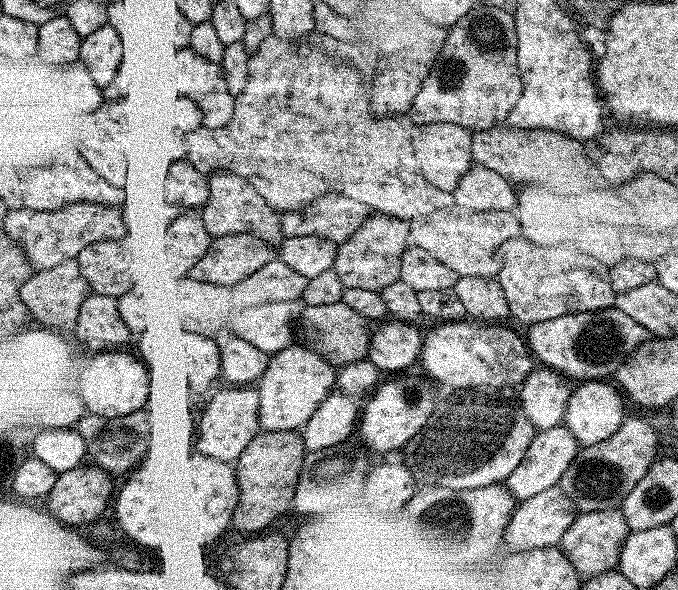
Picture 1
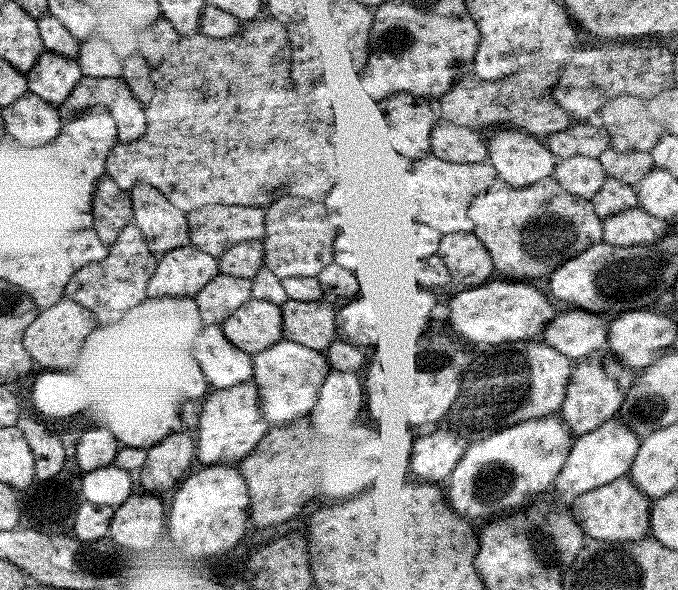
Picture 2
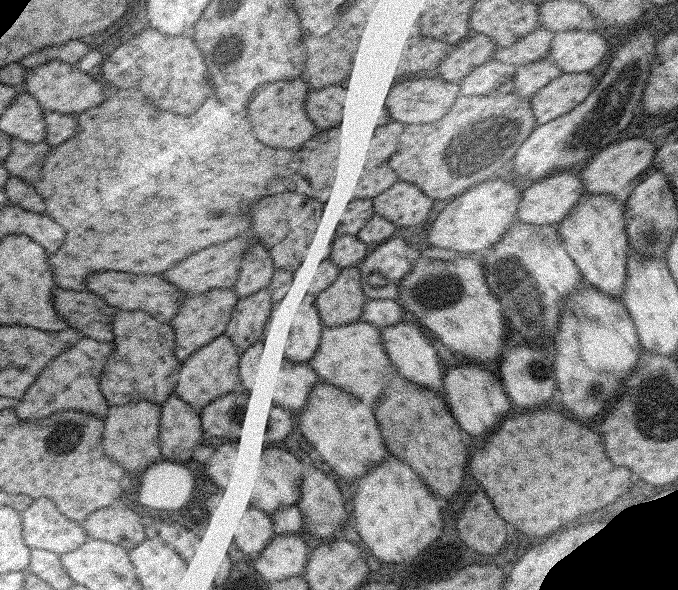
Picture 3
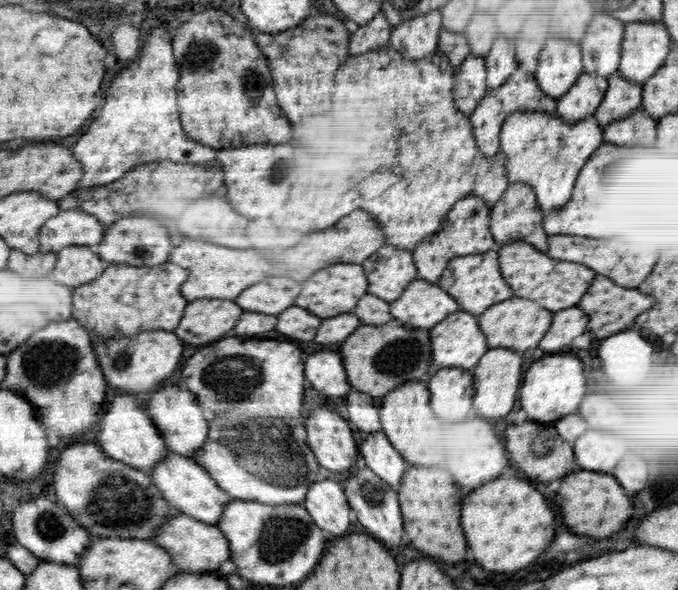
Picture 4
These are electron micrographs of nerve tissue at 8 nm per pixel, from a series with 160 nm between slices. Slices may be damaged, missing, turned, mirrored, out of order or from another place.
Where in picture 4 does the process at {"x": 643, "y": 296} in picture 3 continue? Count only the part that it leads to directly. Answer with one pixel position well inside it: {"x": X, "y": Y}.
{"x": 199, "y": 549}

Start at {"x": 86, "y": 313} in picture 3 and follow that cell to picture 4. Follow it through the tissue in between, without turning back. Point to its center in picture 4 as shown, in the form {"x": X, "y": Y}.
{"x": 514, "y": 217}

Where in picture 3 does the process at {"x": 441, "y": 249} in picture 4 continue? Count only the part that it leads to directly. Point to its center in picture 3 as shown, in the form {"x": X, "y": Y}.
{"x": 151, "y": 292}

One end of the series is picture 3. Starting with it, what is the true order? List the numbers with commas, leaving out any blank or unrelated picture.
3, 2, 1, 4

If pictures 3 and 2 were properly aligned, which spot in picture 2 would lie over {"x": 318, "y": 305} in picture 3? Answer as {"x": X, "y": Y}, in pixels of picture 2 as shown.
{"x": 286, "y": 308}

